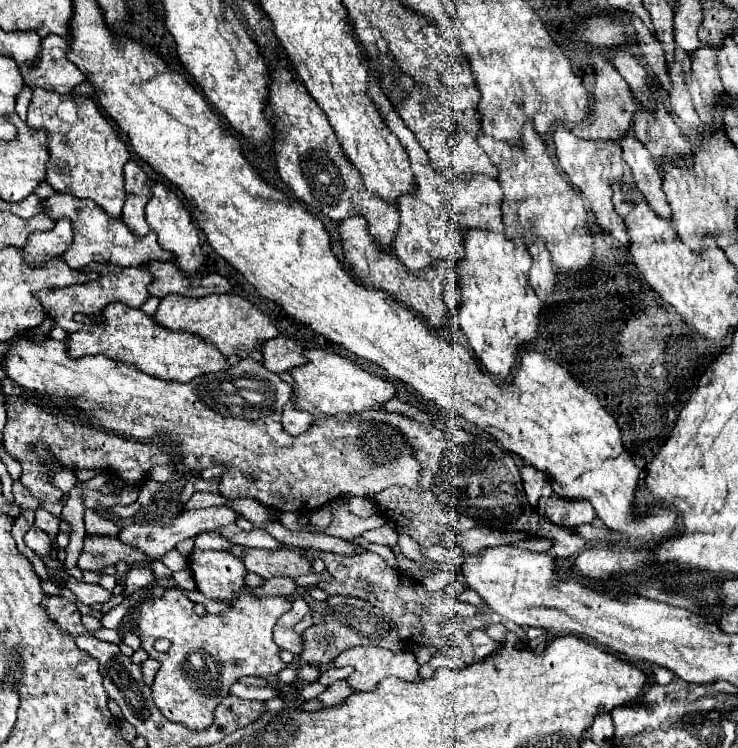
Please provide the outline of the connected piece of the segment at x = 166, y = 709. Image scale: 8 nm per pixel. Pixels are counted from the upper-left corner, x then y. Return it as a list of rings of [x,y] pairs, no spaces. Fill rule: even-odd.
[[[167,589],[163,597],[147,595],[131,611],[131,629],[139,635],[141,647],[151,659],[159,661],[159,673],[153,683],[153,701],[169,719],[187,725],[189,729],[207,729],[213,723],[215,707],[229,695],[229,687],[241,677],[259,677],[269,683],[283,699],[293,699],[293,689],[279,683],[277,673],[287,665],[279,659],[279,647],[273,641],[277,619],[291,609],[289,597],[255,597],[241,591],[225,615],[199,617],[193,611],[193,601],[181,589]],[[165,637],[171,641],[167,653],[153,649],[153,643]]]

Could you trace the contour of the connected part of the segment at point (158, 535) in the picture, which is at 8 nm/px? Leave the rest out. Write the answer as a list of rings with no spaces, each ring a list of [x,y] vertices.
[[[207,507],[207,509],[195,509],[195,511],[185,511],[183,515],[179,515],[177,519],[173,519],[169,525],[157,525],[157,523],[149,523],[149,525],[127,525],[119,531],[119,537],[123,543],[131,545],[131,547],[137,547],[141,551],[145,551],[147,555],[153,555],[155,559],[163,557],[167,551],[175,549],[177,543],[189,539],[189,537],[195,537],[197,533],[203,533],[203,531],[213,531],[213,529],[219,529],[219,527],[225,527],[225,525],[231,525],[235,523],[237,519],[237,511],[233,511],[231,507]]]

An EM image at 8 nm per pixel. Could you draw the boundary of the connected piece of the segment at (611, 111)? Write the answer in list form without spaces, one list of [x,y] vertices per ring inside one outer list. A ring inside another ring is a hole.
[[[593,53],[591,63],[595,65],[595,113],[591,113],[589,121],[573,127],[573,133],[579,139],[589,141],[621,141],[633,129],[633,117],[639,111],[639,105],[635,103],[629,85],[623,81],[619,71],[607,61],[607,57],[603,57],[601,53]]]

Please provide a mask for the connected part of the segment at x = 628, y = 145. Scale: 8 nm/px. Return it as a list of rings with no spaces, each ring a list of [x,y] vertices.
[[[633,133],[621,141],[621,149],[623,149],[623,159],[631,167],[631,175],[633,175],[637,189],[643,193],[645,201],[653,207],[653,211],[657,211],[657,215],[661,215],[665,221],[669,221],[673,213],[669,211],[669,203],[661,189],[661,185],[663,185],[661,173],[655,167],[655,163],[651,161],[649,151],[635,139]]]

